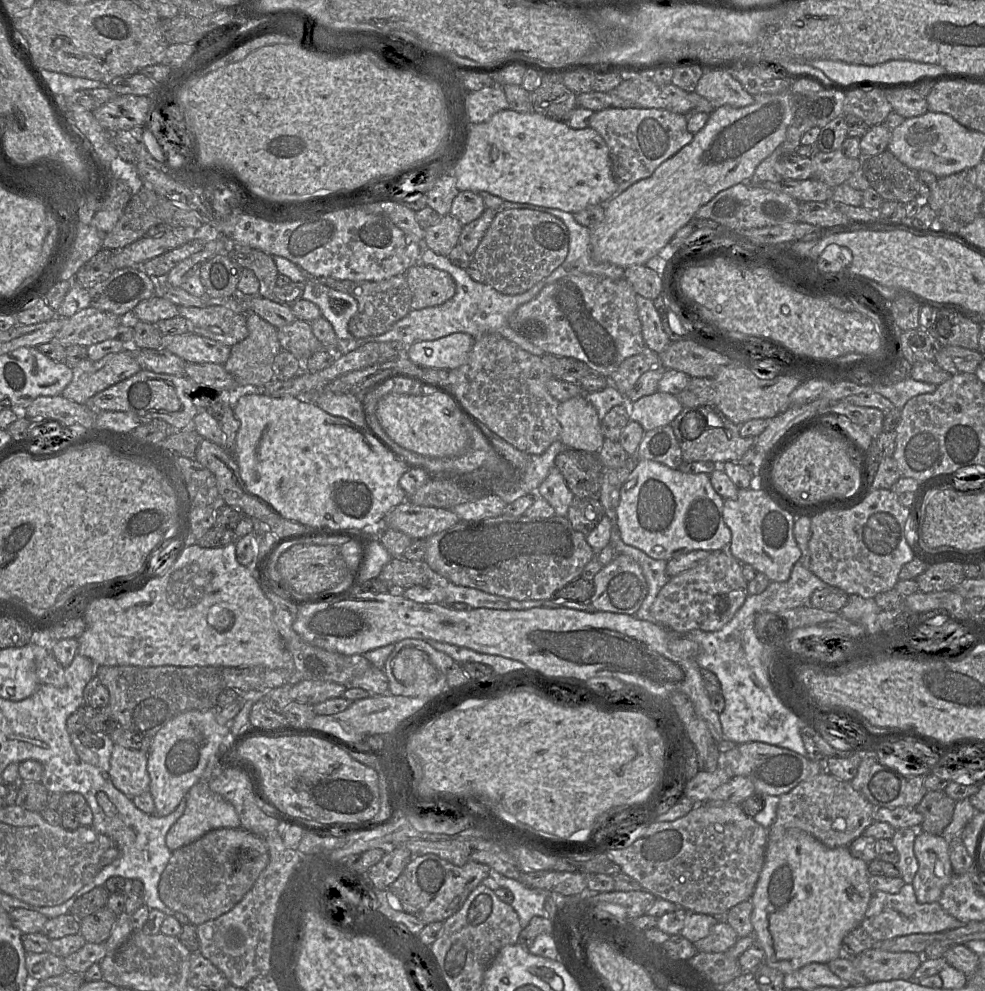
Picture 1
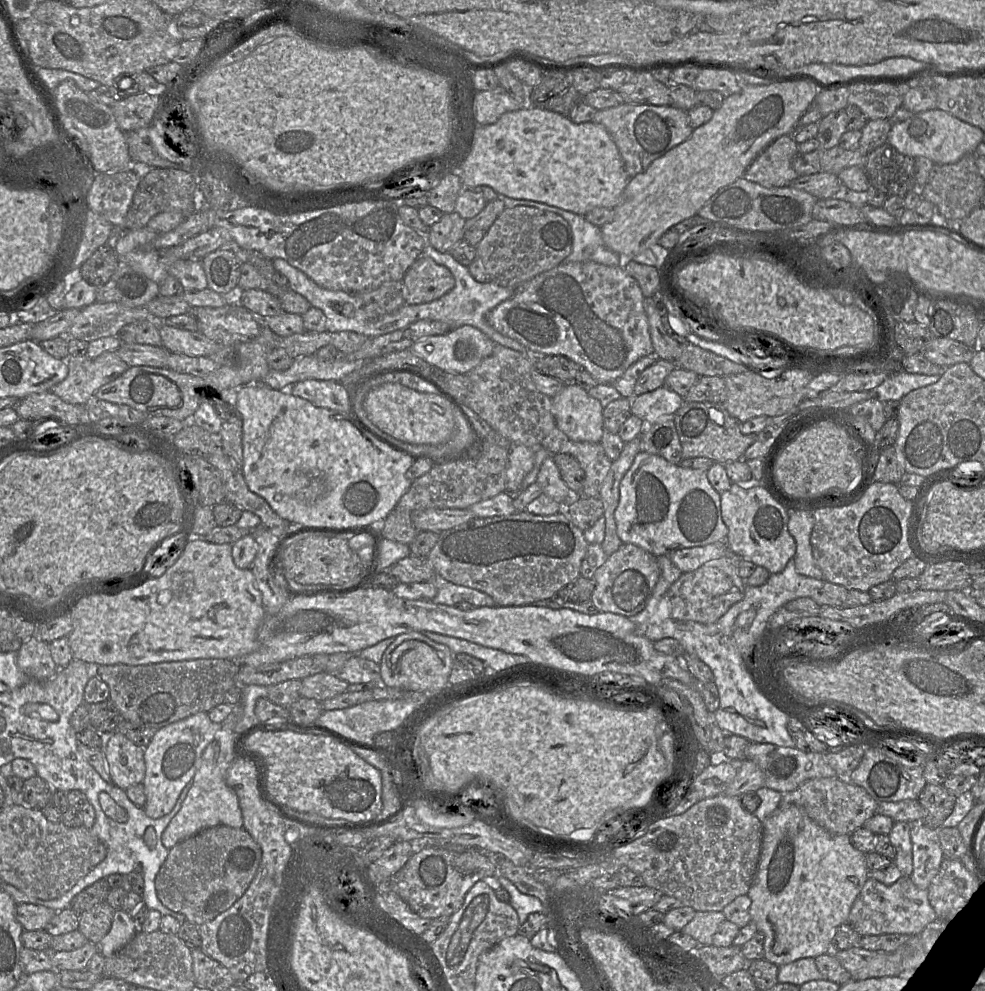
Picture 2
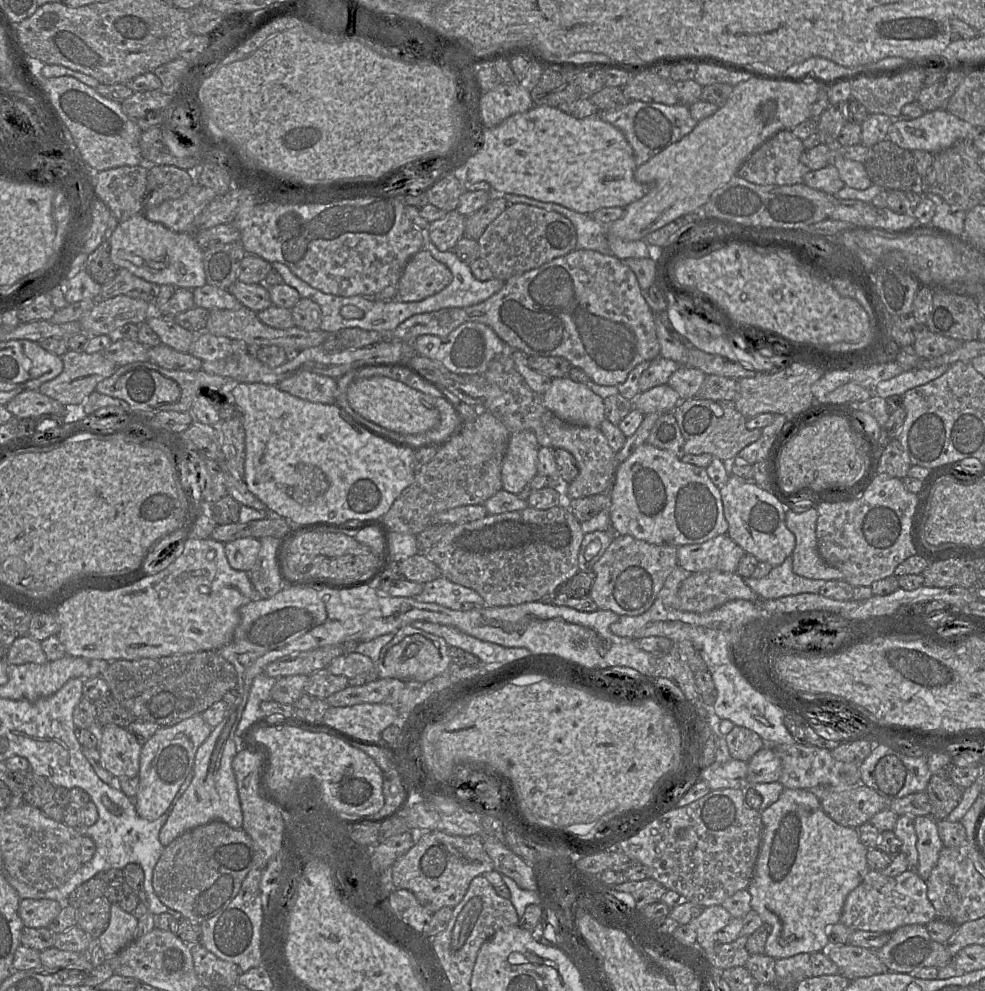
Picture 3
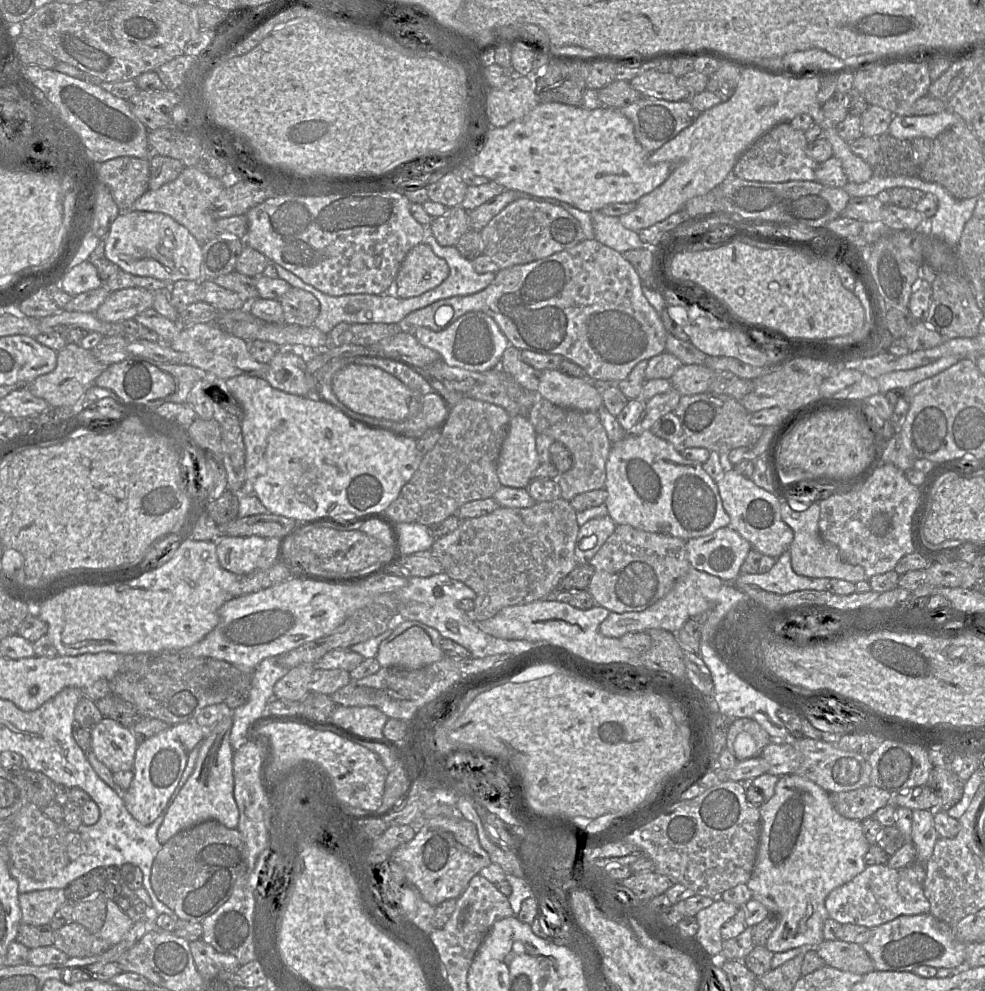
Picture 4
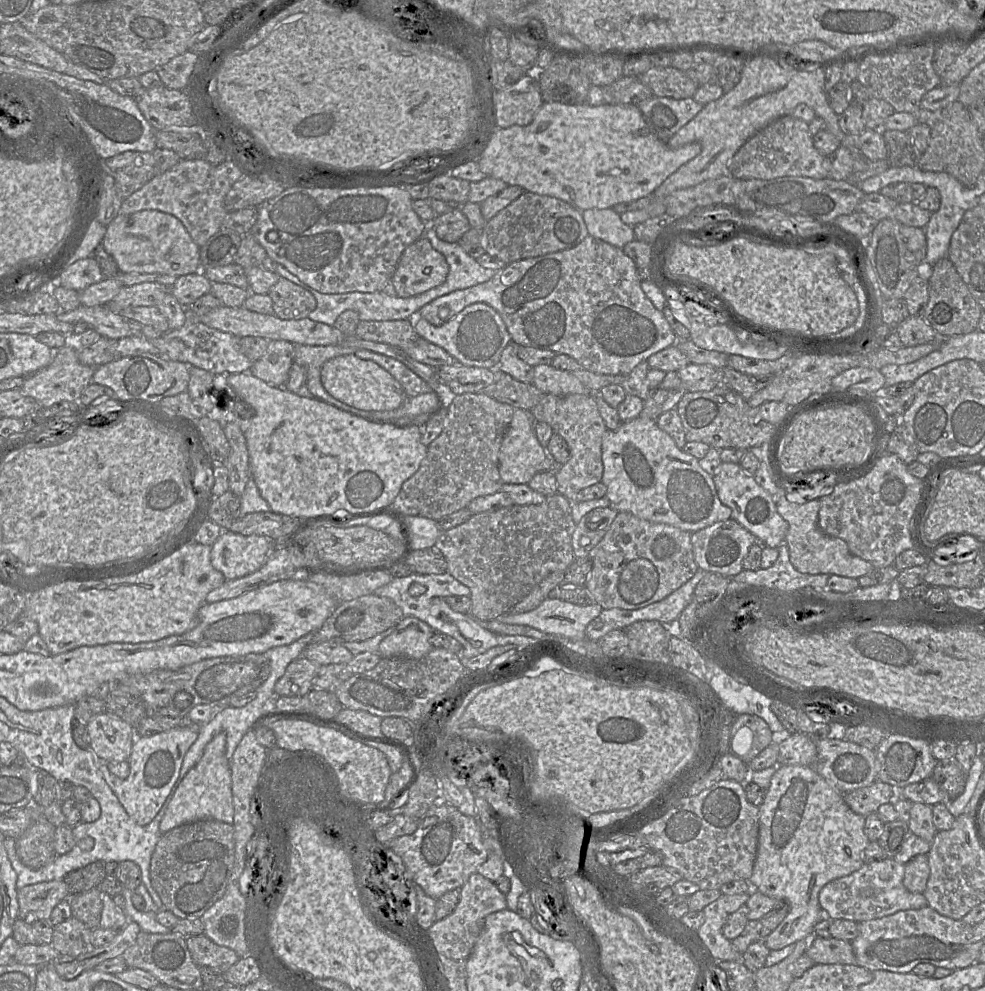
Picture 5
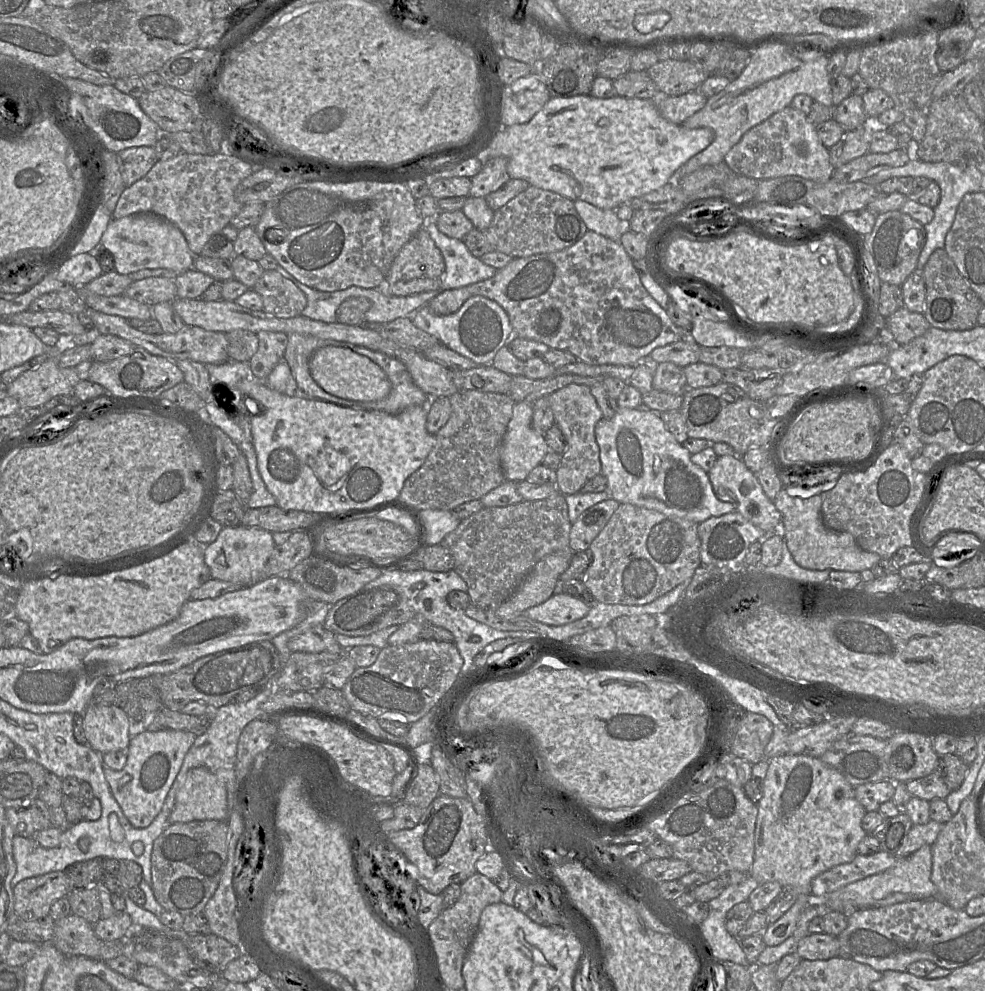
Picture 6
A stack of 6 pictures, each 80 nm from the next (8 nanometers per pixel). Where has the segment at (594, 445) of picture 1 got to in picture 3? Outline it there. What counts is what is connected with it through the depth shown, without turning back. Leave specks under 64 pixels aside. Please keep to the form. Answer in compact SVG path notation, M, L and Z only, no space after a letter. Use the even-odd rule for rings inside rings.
M569 377L552 379L550 388L542 398L546 408L565 422L600 428L605 420L604 399L595 394L587 384L574 382Z

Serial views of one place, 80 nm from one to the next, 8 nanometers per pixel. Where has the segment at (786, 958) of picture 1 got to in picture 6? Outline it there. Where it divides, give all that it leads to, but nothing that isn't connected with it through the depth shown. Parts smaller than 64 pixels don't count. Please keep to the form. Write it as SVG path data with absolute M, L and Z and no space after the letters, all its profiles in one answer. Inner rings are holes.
M786 754L769 760L763 779L763 796L757 803L755 855L751 875L759 884L777 881L794 890L797 900L761 936L771 947L783 943L794 931L803 910L813 901L812 881L822 872L851 862L858 844L867 835L862 828L865 808L856 799L854 786L820 757Z

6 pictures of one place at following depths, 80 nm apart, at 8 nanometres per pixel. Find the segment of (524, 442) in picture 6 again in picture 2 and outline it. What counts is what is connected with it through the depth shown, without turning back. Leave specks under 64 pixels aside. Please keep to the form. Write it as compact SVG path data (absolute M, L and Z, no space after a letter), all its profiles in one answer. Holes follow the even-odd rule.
M512 444L506 470L506 490L511 495L518 495L524 477L534 466L535 450L525 445Z

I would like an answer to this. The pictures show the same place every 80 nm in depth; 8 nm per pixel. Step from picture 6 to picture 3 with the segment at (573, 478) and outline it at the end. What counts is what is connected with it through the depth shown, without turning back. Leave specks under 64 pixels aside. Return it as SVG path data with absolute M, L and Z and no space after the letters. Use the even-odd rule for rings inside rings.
M546 410L534 428L540 447L562 448L570 452L579 469L577 477L566 486L562 485L565 498L577 499L600 493L609 493L614 482L615 452L598 427L575 425L561 420L552 411Z

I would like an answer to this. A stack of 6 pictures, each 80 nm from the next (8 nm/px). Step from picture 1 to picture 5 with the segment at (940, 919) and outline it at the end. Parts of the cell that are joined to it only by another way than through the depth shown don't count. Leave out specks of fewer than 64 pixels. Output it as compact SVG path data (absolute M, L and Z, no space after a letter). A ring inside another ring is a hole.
M886 858L864 863L857 871L827 883L819 893L819 904L828 916L857 923L879 919L902 910L921 909L928 906L923 893L912 893L903 884L905 864Z

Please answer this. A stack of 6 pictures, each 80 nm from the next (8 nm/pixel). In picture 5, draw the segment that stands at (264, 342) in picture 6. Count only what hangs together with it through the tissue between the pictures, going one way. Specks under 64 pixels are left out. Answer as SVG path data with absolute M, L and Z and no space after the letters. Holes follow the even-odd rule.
M270 340L264 355L253 362L250 373L270 386L284 387L294 363L294 344Z

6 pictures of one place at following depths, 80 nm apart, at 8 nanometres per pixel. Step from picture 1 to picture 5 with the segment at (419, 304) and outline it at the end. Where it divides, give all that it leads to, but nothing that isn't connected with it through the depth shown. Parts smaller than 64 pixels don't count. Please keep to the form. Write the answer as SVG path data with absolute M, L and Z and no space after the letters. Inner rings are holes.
M421 237L402 251L391 282L397 296L407 298L441 285L448 273L445 257Z

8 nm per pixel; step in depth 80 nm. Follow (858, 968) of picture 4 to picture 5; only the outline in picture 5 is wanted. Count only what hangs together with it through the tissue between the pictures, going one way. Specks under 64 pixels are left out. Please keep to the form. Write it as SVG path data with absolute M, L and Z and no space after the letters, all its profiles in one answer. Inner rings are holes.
M817 936L805 953L818 964L857 964L851 942L833 937Z

